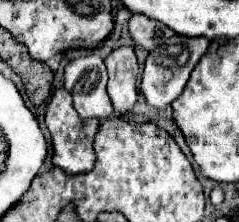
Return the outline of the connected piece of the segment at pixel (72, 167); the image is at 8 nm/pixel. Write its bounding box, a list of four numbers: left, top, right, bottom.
[45,88,99,174]

